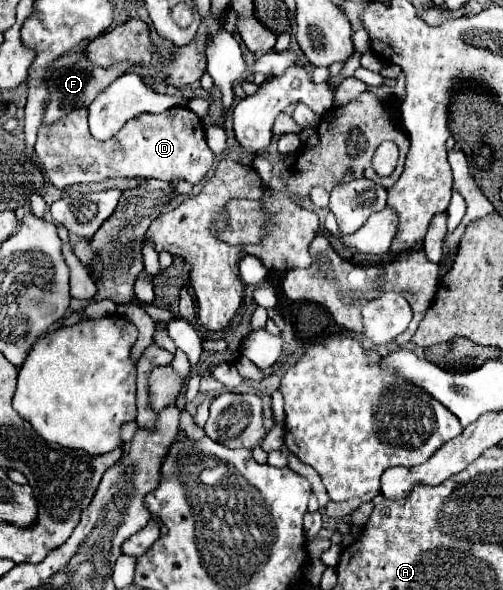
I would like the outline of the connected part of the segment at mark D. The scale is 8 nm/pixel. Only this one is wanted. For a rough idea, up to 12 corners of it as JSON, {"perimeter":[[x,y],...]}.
{"perimeter":[[186,107],[98,141],[88,111],[40,125],[38,165],[68,189],[110,177],[200,183],[214,165]]}

